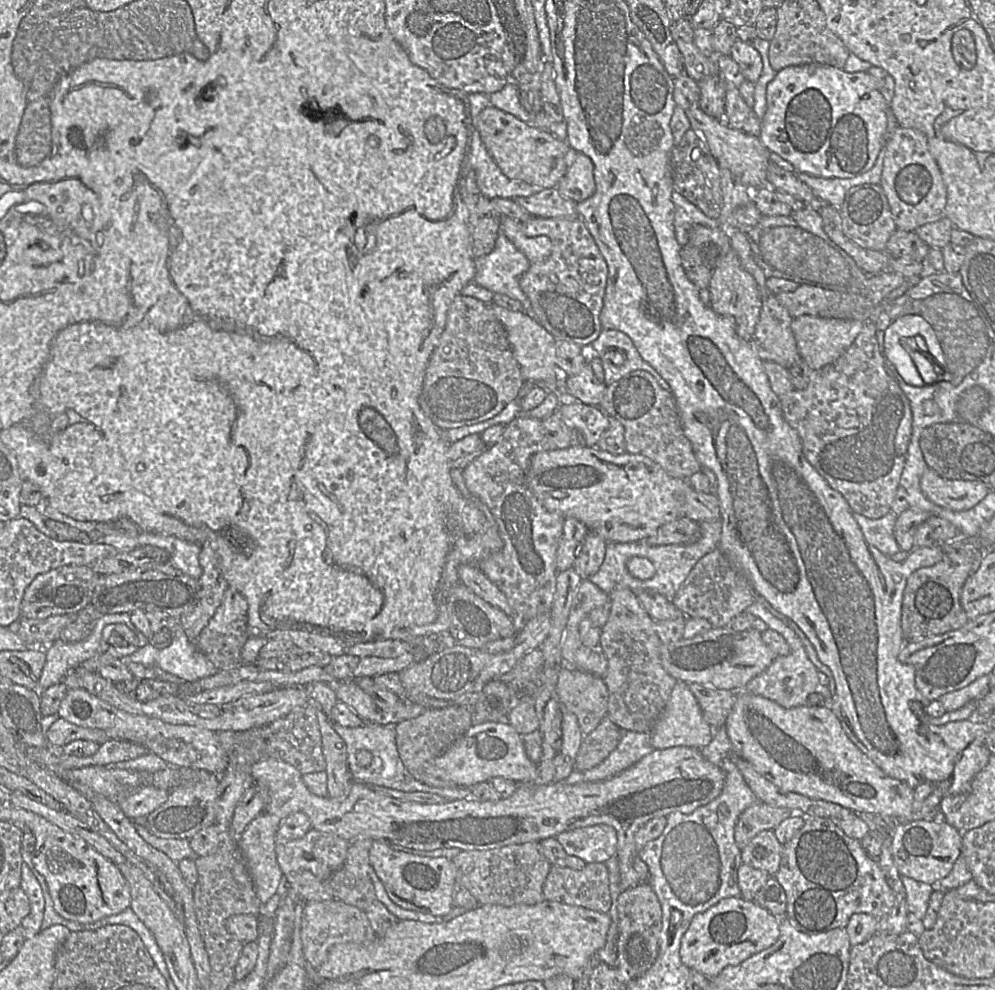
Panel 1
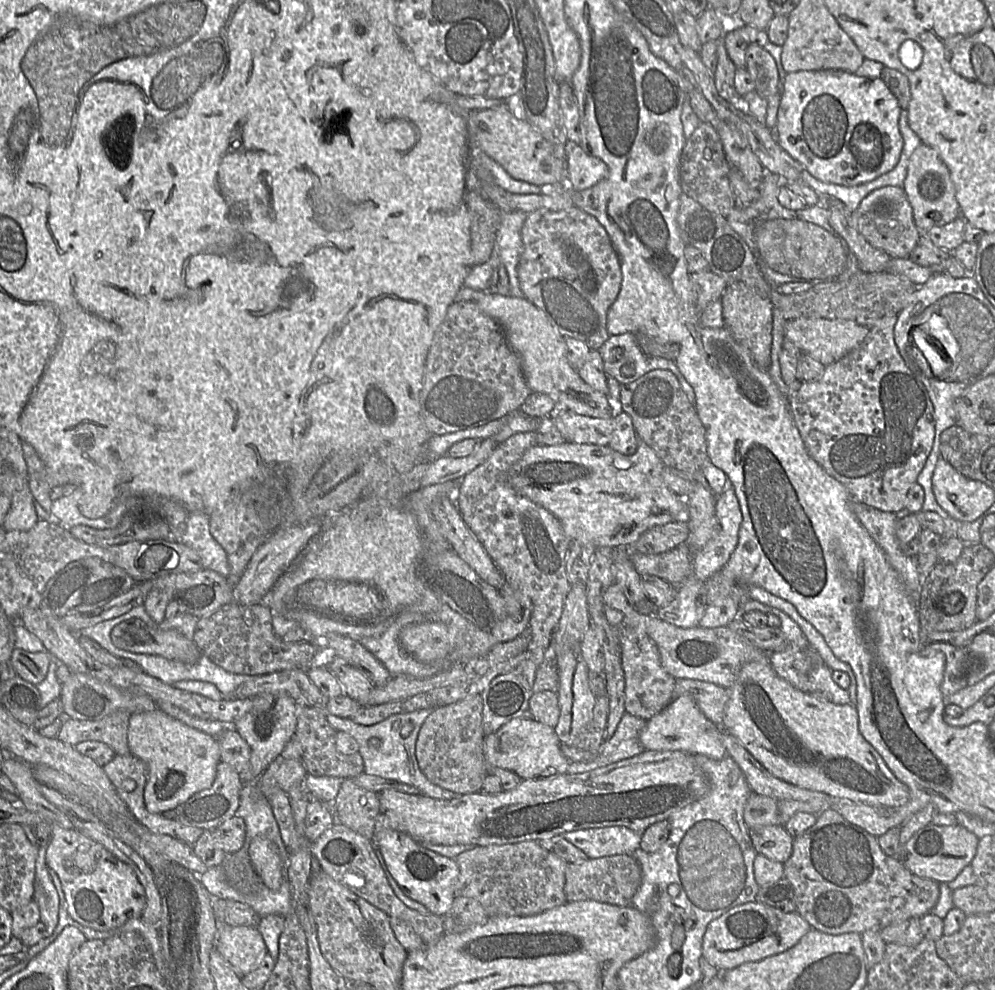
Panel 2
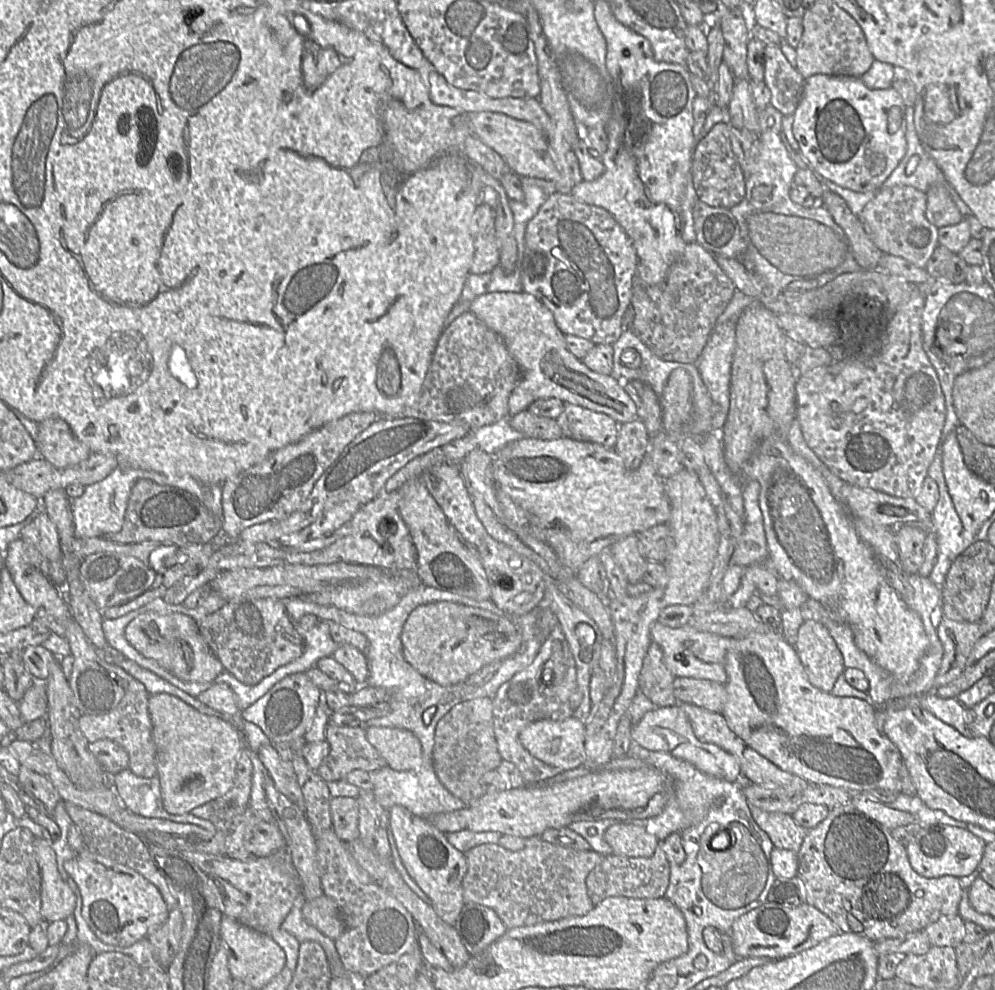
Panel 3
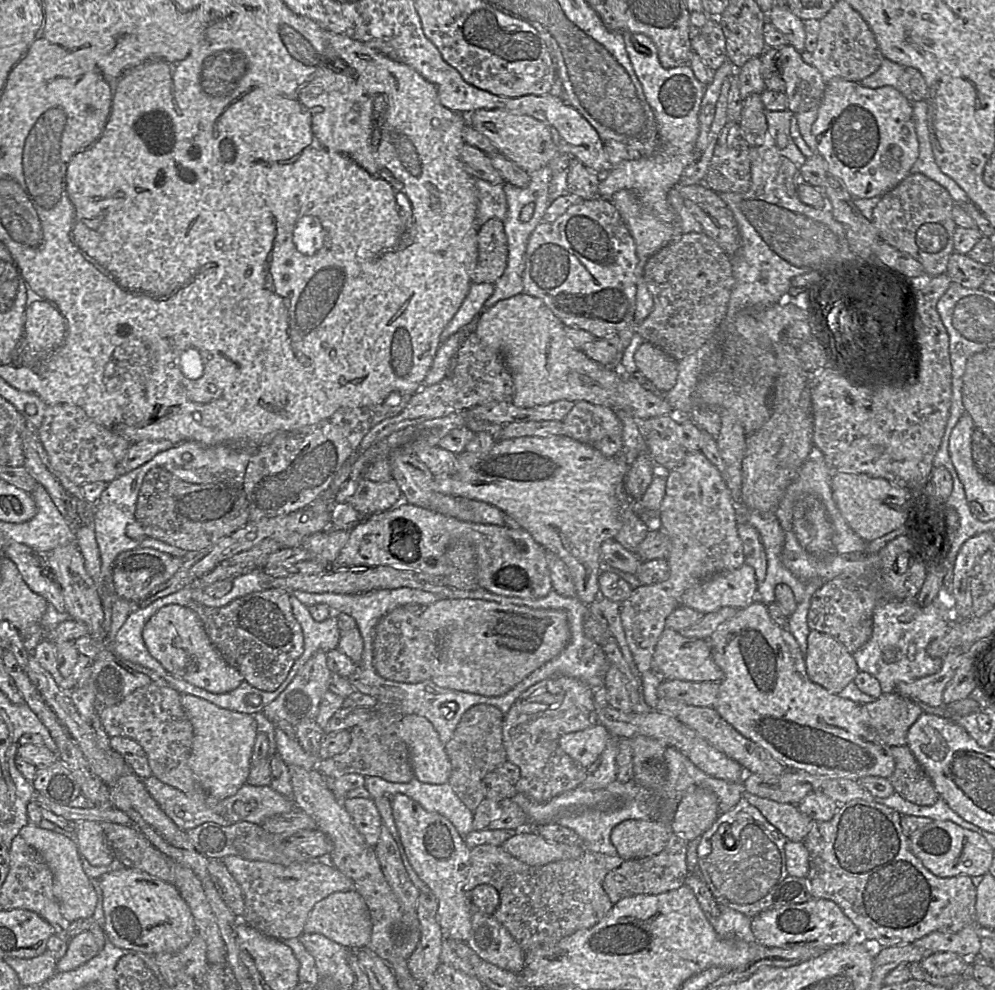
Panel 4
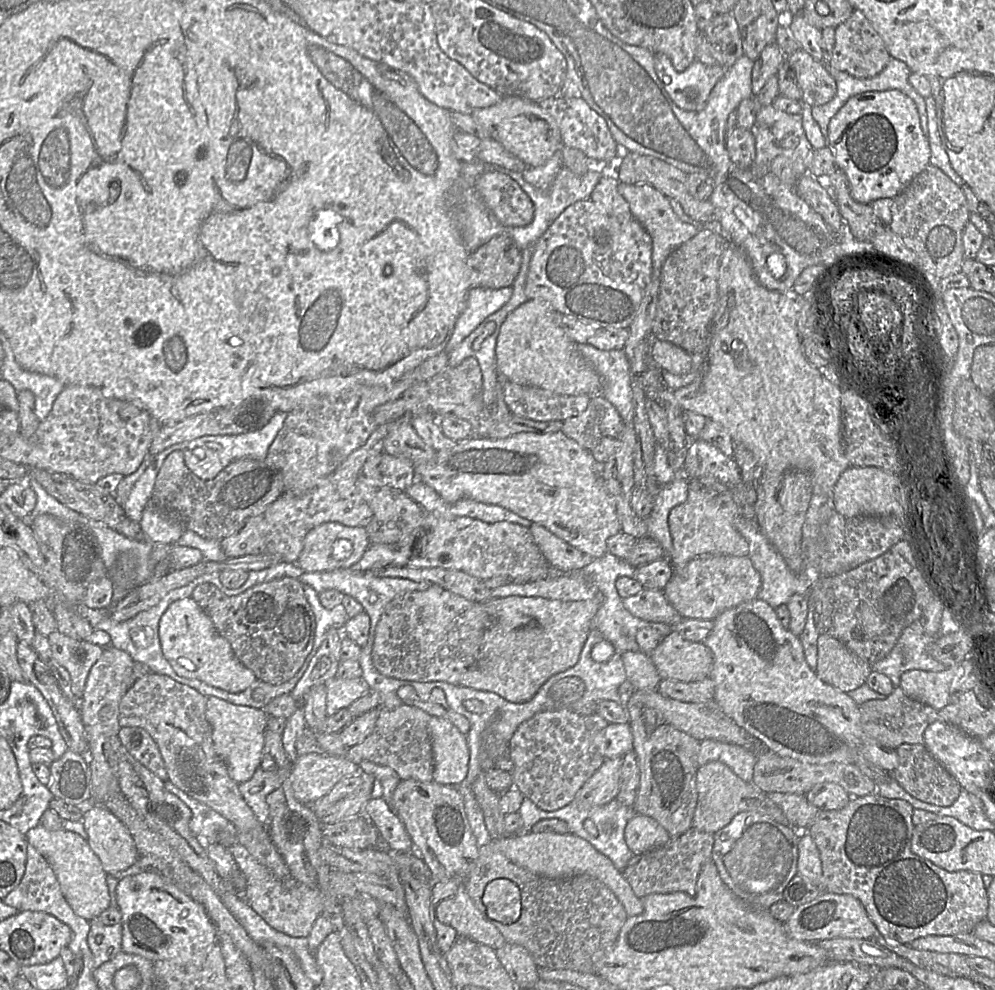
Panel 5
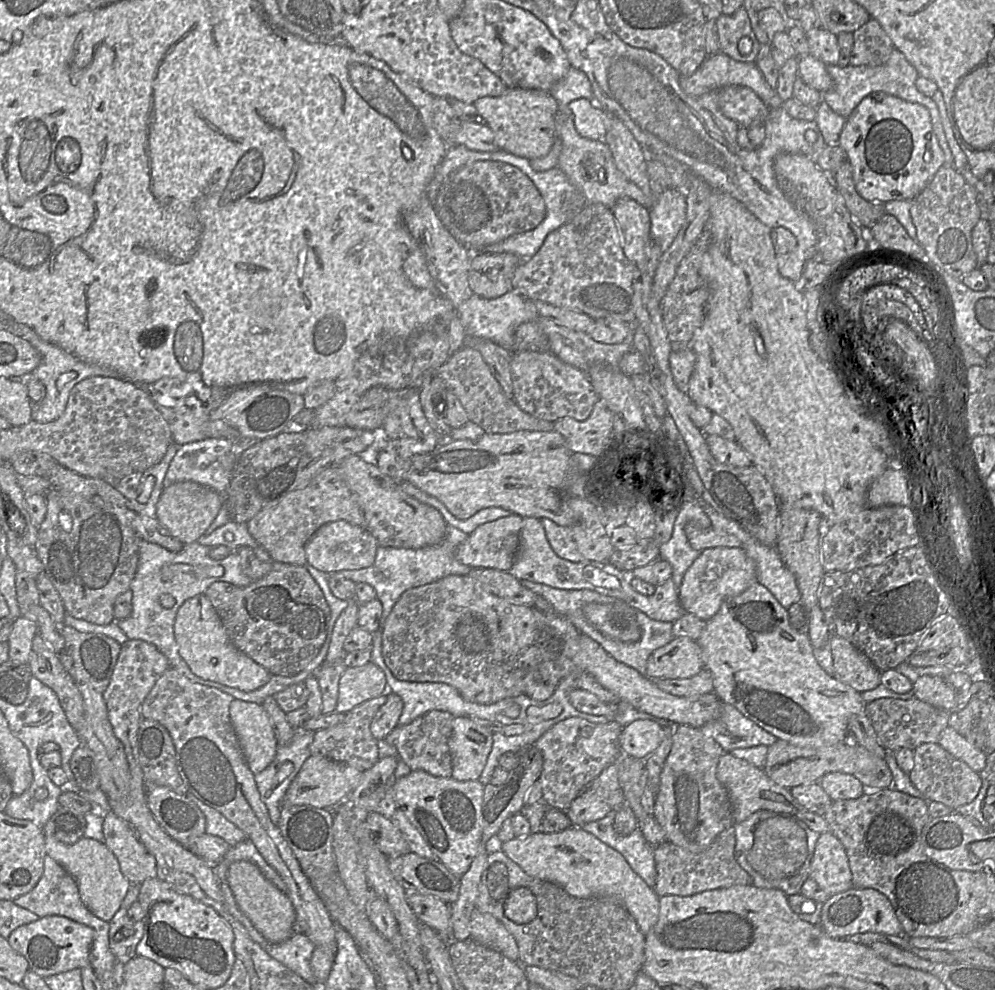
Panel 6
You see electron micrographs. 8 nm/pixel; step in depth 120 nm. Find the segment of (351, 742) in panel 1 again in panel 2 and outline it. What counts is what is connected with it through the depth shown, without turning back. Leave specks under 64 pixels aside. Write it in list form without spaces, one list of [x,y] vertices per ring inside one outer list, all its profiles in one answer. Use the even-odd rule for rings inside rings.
[[[433,709],[417,710],[409,713],[394,714],[385,720],[370,726],[363,726],[349,718],[339,718],[326,714],[327,722],[336,730],[350,735],[358,744],[358,753],[364,763],[363,773],[406,784],[418,789],[421,795],[438,799],[451,800],[459,797],[458,794],[445,790],[433,783],[421,772],[415,758],[415,744],[417,734]],[[371,739],[379,740],[379,747],[368,745]]]

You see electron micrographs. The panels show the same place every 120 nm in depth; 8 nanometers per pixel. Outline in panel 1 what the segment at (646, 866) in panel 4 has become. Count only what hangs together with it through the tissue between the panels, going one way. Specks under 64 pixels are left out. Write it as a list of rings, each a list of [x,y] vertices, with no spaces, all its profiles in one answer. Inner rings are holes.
[[[606,862],[586,864],[582,870],[552,865],[543,885],[543,895],[545,900],[549,902],[579,906],[601,913],[608,913],[612,910],[614,903]]]

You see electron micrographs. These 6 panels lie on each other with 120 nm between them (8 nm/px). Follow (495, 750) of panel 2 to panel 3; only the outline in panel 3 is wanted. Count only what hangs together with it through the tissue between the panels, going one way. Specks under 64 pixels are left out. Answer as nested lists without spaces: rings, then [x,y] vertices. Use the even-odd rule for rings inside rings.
[[[574,717],[561,720],[541,719],[524,727],[519,740],[533,757],[562,771],[568,771],[585,763],[585,731],[586,725]]]

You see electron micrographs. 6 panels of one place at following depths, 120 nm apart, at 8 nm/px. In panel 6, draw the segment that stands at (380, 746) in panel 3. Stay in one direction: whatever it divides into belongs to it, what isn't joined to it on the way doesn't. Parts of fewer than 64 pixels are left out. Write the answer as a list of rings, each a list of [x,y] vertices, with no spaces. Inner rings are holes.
[[[468,717],[453,721],[449,749],[452,758],[451,778],[457,781],[478,780],[492,750],[493,733]]]

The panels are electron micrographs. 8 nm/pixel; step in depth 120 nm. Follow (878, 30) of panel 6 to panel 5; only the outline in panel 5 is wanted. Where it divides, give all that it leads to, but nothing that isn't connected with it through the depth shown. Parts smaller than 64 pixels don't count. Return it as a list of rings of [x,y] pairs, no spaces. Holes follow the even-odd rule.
[[[854,9],[851,16],[835,28],[834,47],[831,54],[827,56],[825,65],[856,78],[871,78],[884,69],[890,58],[882,38],[869,20],[861,11]]]

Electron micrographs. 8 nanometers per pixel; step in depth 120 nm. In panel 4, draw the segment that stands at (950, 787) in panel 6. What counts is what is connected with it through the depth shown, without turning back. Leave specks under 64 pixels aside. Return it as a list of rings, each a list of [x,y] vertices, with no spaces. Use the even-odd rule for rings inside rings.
[[[907,745],[892,746],[891,754],[895,760],[895,769],[888,779],[895,792],[920,806],[934,804],[939,795],[910,748]]]

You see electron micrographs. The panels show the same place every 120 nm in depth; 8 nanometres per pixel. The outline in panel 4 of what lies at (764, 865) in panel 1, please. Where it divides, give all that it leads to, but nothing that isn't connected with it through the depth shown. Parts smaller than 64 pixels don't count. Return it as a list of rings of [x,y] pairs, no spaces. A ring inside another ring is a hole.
[[[747,792],[744,798],[756,807],[788,841],[804,842],[812,820],[800,812],[797,805],[779,803]]]

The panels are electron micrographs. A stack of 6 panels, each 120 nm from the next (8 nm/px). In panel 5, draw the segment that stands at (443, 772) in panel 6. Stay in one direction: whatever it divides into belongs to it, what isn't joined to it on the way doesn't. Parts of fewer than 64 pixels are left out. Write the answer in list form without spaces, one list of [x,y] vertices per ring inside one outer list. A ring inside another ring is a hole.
[[[402,705],[392,710],[382,707],[372,733],[362,743],[350,748],[344,758],[356,765],[360,765],[363,761],[370,761],[387,766],[395,771],[401,781],[412,779],[420,782],[433,782],[434,759],[428,728],[431,719],[428,713],[418,707]]]

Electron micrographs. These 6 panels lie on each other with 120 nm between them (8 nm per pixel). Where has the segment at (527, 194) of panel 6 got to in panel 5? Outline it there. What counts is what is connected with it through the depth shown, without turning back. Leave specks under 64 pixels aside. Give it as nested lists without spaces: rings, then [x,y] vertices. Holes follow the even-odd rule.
[[[491,171],[482,174],[475,189],[490,214],[502,225],[525,227],[534,219],[534,204],[509,175]]]

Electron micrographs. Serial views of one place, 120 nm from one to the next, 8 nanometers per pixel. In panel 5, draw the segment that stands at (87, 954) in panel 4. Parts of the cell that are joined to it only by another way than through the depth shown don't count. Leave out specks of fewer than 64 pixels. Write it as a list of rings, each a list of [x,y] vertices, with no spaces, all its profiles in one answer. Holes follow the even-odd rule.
[[[92,924],[87,937],[88,946],[93,954],[94,969],[115,957],[122,950],[121,924],[115,924],[115,928],[107,928],[107,925]]]

